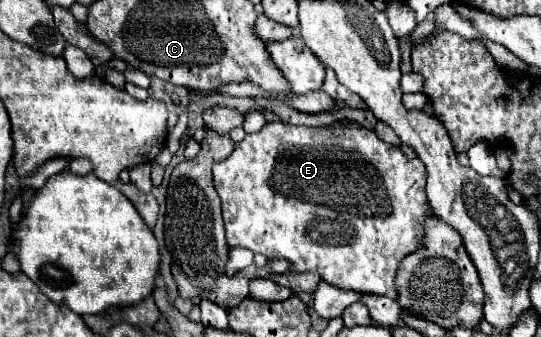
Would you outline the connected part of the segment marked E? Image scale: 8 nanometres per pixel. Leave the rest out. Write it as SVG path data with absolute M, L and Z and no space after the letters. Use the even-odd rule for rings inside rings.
M340 119L340 127L328 125L328 127L304 127L304 125L290 125L282 121L266 123L258 133L248 133L232 151L232 155L226 161L220 161L214 165L214 187L222 199L222 217L226 223L226 239L230 247L246 247L252 253L260 253L268 259L288 259L294 263L294 271L316 271L322 281L328 281L332 285L338 285L342 289L370 289L372 295L386 295L392 299L398 299L396 289L396 273L400 269L400 263L404 257L412 255L420 247L426 245L426 219L436 217L434 209L430 209L428 197L426 197L426 167L422 161L408 159L400 147L394 147L386 141L382 141L376 131L366 129L358 121L352 119Z

